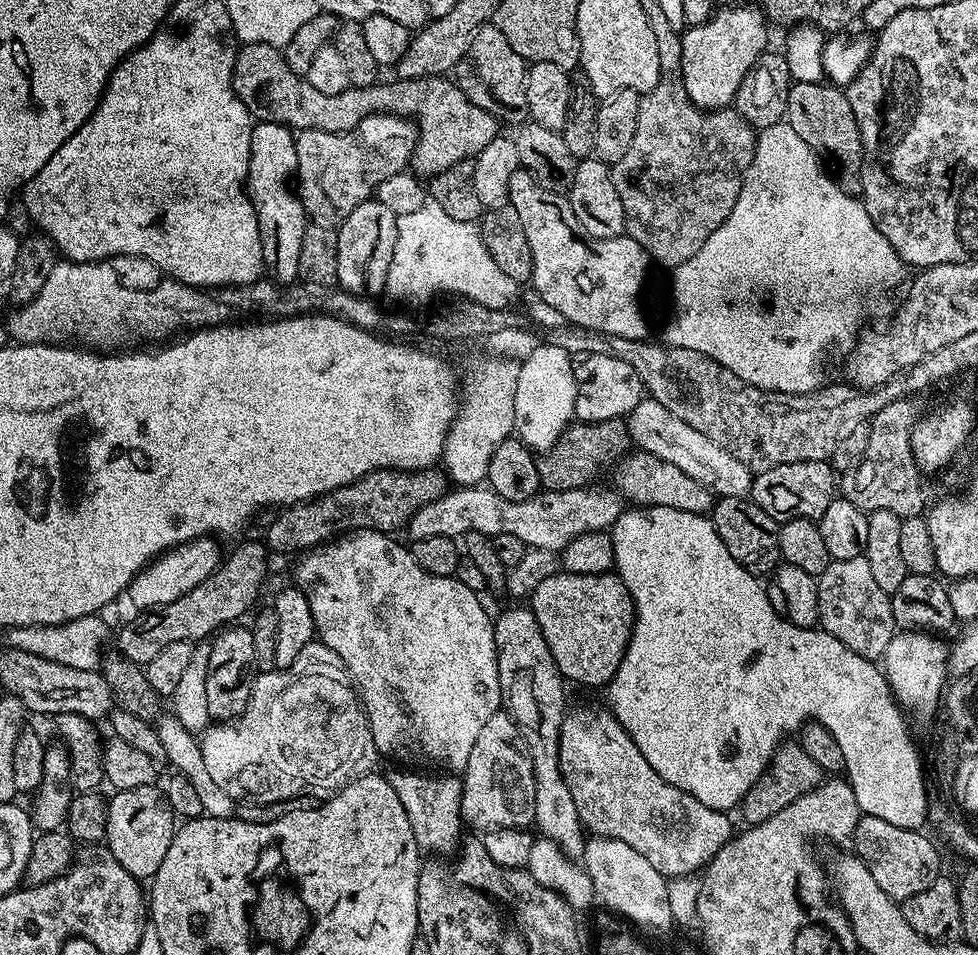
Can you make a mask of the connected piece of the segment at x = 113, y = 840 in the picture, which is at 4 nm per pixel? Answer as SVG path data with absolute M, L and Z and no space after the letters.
M155 783L143 784L134 790L122 790L113 797L108 800L104 831L108 852L116 859L118 866L130 870L137 880L147 881L156 875L158 866L162 866L162 858L166 858L166 850L170 850L170 842L178 827L178 817Z

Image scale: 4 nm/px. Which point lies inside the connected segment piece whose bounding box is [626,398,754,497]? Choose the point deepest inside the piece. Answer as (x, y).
(653, 427)

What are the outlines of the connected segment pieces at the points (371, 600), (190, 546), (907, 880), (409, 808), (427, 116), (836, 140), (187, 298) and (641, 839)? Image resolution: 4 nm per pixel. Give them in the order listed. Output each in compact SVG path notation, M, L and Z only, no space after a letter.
M358 528L341 535L337 544L324 542L319 546L305 551L296 564L295 587L306 594L306 602L310 602L310 614L314 614L316 634L319 643L325 644L338 658L342 658L348 675L364 705L364 715L368 717L368 725L374 738L374 746L381 757L389 756L392 760L413 760L413 765L445 764L448 770L463 770L470 758L470 750L474 750L474 742L482 726L493 714L501 711L502 701L498 686L498 654L494 642L493 617L488 617L481 597L470 586L466 586L455 576L435 576L424 572L422 566L413 558L411 551L404 548L389 533L374 528Z
M212 538L190 540L187 544L178 544L166 552L161 552L155 560L146 565L144 571L132 579L128 585L127 599L132 599L136 610L147 610L174 602L182 598L182 594L190 594L190 590L194 590L198 582L206 582L206 578L210 578L212 571L222 562L222 551L220 552L215 542L217 543Z
M861 815L860 821L850 841L855 855L874 874L874 882L886 890L886 894L894 901L902 902L906 898L914 898L926 890L936 880L941 879L940 852L932 845L932 840L920 830L906 830L902 826L894 826L877 816Z
M412 770L416 772L391 772L387 773L388 781L390 782L390 786L394 786L394 794L398 794L398 802L402 802L402 810L406 810L406 818L410 818L410 826L414 830L414 838L418 842L418 846L425 853L428 854L444 854L440 852L452 852L455 853L457 849L461 847L462 844L462 835L460 836L460 828L462 829L462 815L460 813L460 803L462 802L462 780L459 775L456 774L444 774L448 776L423 776L423 771L420 770Z
M246 44L237 47L236 61L232 71L234 92L238 94L238 98L244 103L248 113L260 122L277 120L279 124L301 132L311 128L327 132L348 132L354 126L358 126L362 118L373 116L375 112L390 112L393 116L411 118L416 125L418 135L412 149L410 168L415 175L421 178L431 178L442 174L442 170L450 170L454 162L473 159L479 152L486 150L486 146L490 146L490 142L494 142L494 138L498 135L496 117L474 106L474 102L470 102L470 98L466 98L464 91L451 79L429 76L423 80L396 78L393 81L393 84L377 82L365 88L349 86L346 90L342 90L342 94L321 94L318 90L314 90L314 86L310 86L307 76L294 74L294 70L286 66L281 49L269 44Z
M795 81L788 89L788 111L786 122L810 146L810 150L820 157L827 171L834 177L836 184L846 194L859 197L862 193L862 162L864 147L858 130L858 122L854 118L854 110L850 110L848 93L843 87L831 82Z
M61 259L54 266L54 270L50 270L50 278L46 278L36 297L29 304L19 305L15 309L16 313L10 318L7 317L8 335L18 344L76 341L92 350L124 350L129 346L143 345L140 344L143 340L164 342L185 330L216 328L220 324L229 323L233 315L232 308L226 306L226 302L222 302L219 295L210 296L206 292L209 291L190 284L181 284L179 280L171 278L161 279L160 284L150 290L134 290L120 281L111 263Z
M607 707L580 708L565 715L560 731L560 769L562 778L566 778L566 786L570 786L570 794L574 794L574 806L578 806L585 829L593 836L609 836L626 842L626 846L634 846L634 850L638 850L638 854L666 878L699 873L734 835L731 815L710 810L710 806L702 806L702 802L686 794L686 790L670 786L670 782L642 758L642 750L634 746L630 734L626 734Z

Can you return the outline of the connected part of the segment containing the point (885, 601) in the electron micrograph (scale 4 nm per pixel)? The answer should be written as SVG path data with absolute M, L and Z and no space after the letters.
M866 557L846 558L845 560L829 559L826 570L817 579L818 610L820 611L819 627L829 632L842 646L850 646L854 654L876 662L881 659L896 637L898 631L892 598L889 593L878 586L870 562Z

